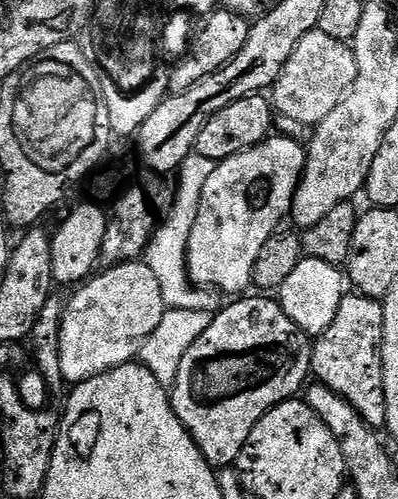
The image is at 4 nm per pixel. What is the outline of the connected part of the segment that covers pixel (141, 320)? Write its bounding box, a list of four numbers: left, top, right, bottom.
[59,261,165,384]

